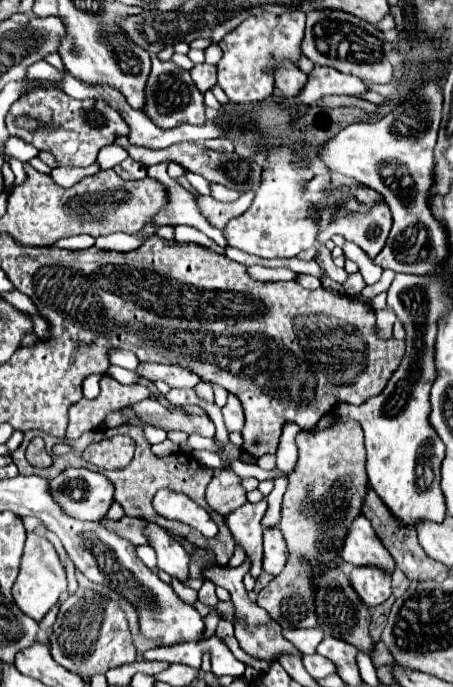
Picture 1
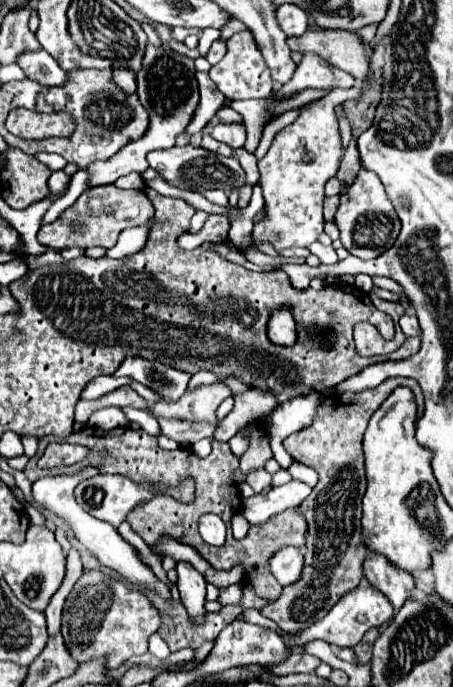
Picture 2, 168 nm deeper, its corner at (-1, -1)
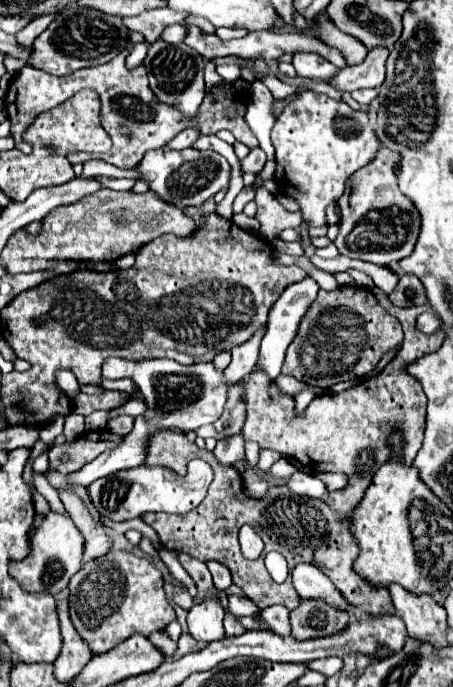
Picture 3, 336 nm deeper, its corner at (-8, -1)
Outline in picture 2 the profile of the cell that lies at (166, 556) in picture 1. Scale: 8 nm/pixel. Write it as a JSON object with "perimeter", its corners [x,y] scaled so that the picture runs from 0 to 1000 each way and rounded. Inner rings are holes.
{"perimeter":[[[397,817],[393,825],[393,860],[397,875],[415,889],[415,898],[428,910],[446,910],[455,901],[455,843],[419,820]]]}

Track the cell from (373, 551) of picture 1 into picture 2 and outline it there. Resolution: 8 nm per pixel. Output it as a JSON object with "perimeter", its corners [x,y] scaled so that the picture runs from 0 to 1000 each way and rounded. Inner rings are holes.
{"perimeter":[[[808,808],[804,840],[826,857],[843,860],[874,886],[883,886],[901,872],[909,872],[914,840],[896,831],[879,831],[843,808]]]}

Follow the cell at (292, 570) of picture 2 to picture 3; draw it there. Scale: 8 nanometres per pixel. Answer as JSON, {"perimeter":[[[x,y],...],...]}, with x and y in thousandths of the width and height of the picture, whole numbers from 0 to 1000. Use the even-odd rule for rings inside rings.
{"perimeter":[[[656,820],[642,831],[647,854],[656,857],[660,869],[669,872],[717,872],[722,878],[735,878],[735,884],[766,886],[766,875],[757,866],[735,854],[735,846],[704,831],[691,820]]]}

